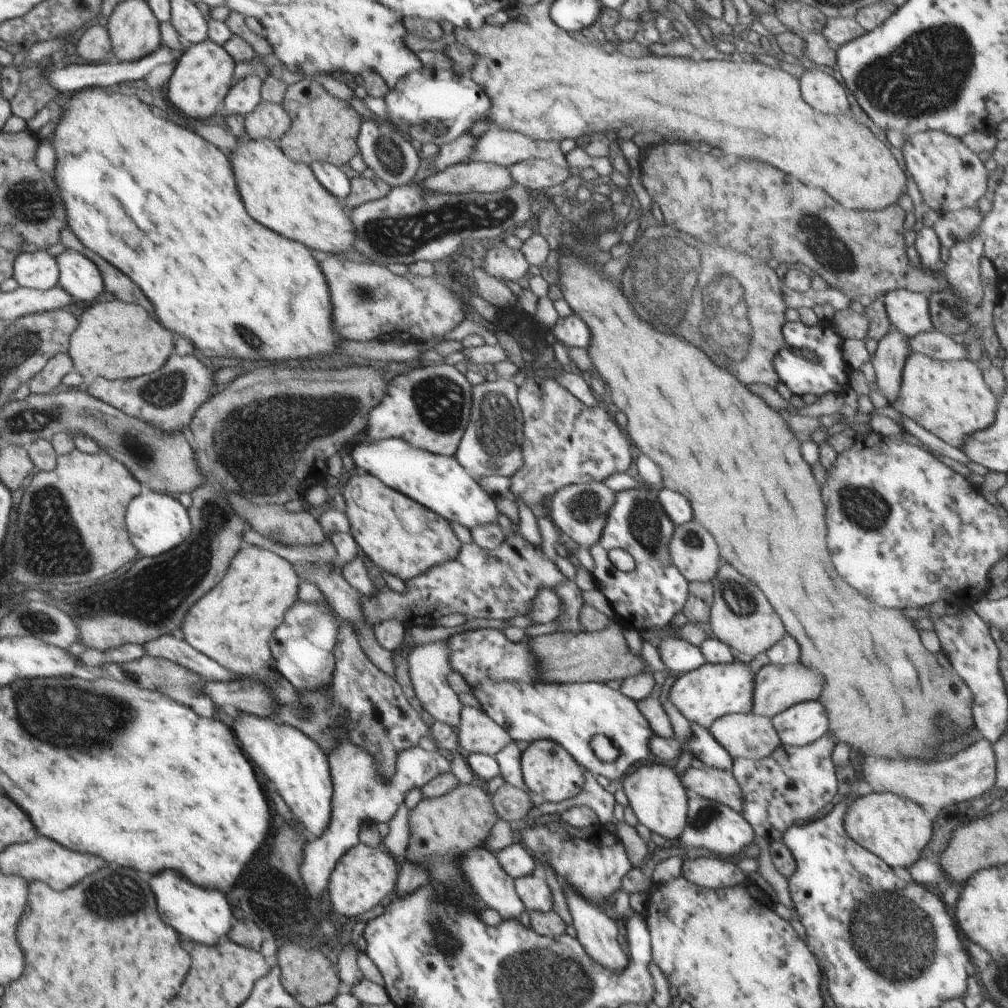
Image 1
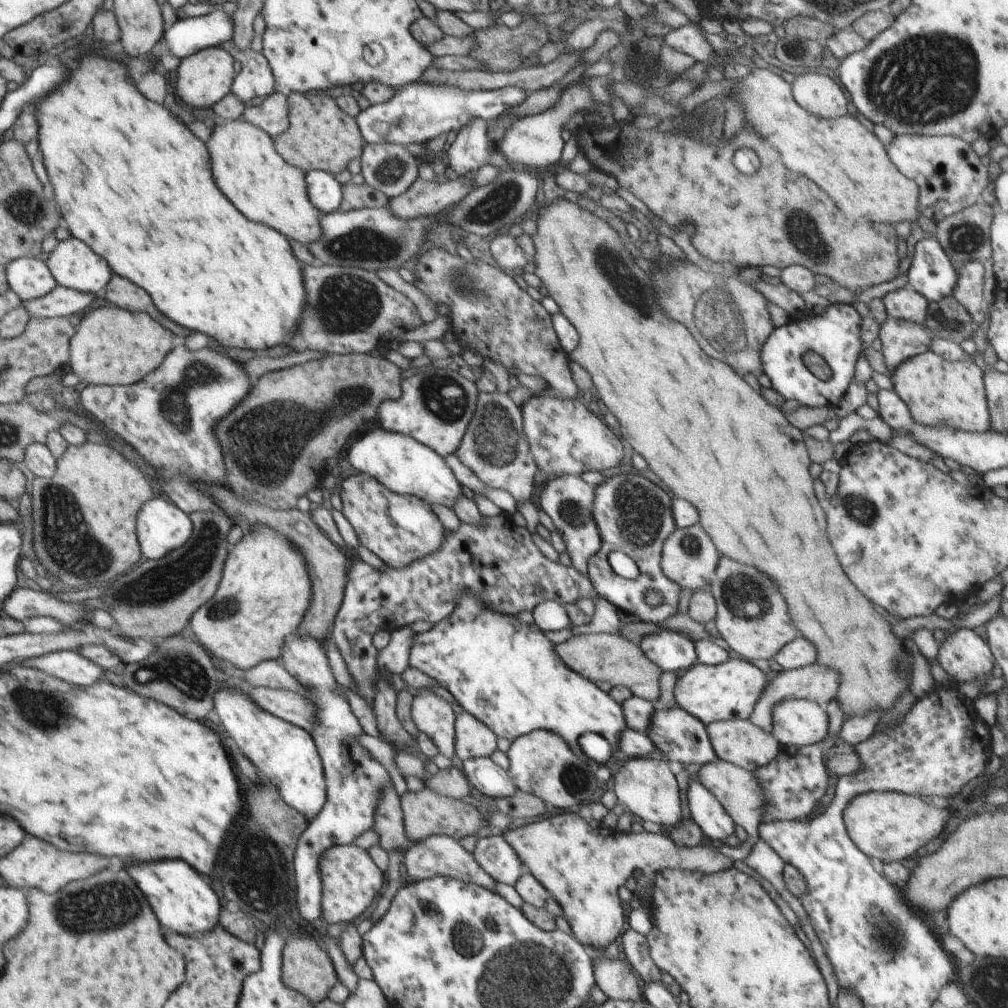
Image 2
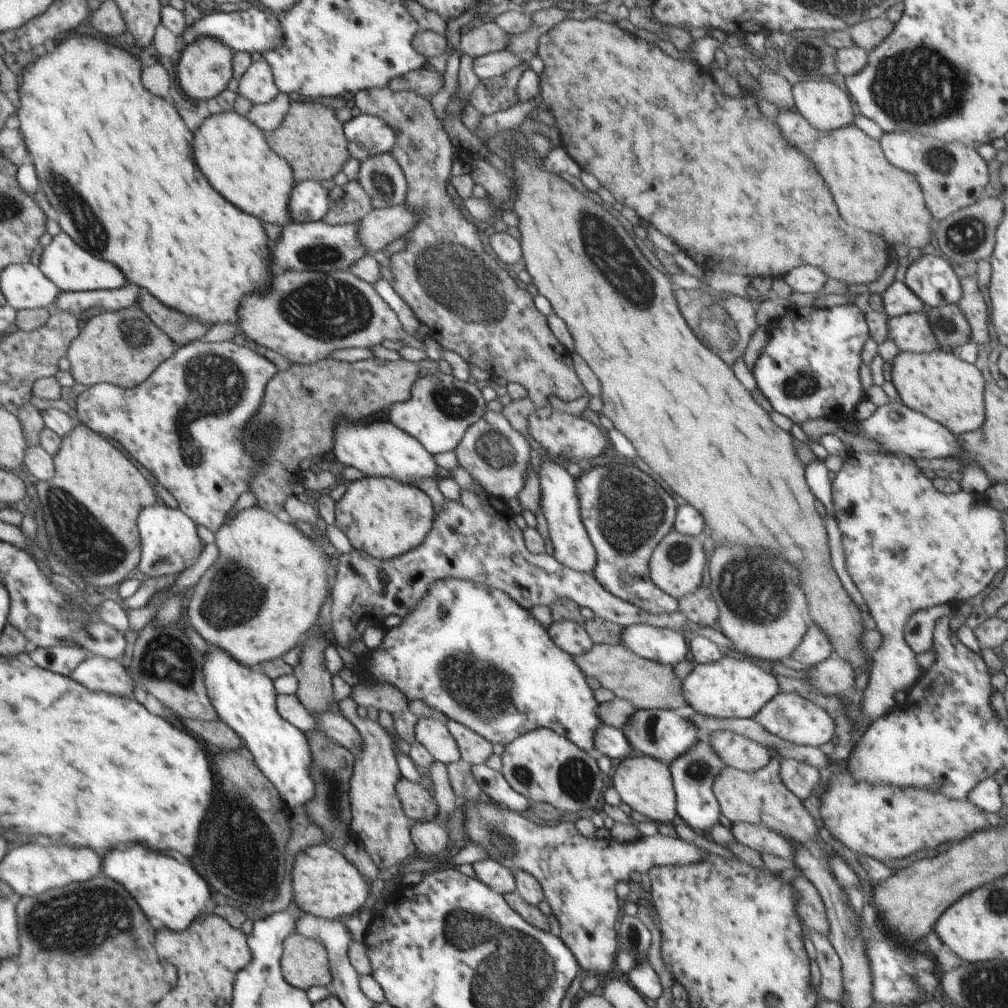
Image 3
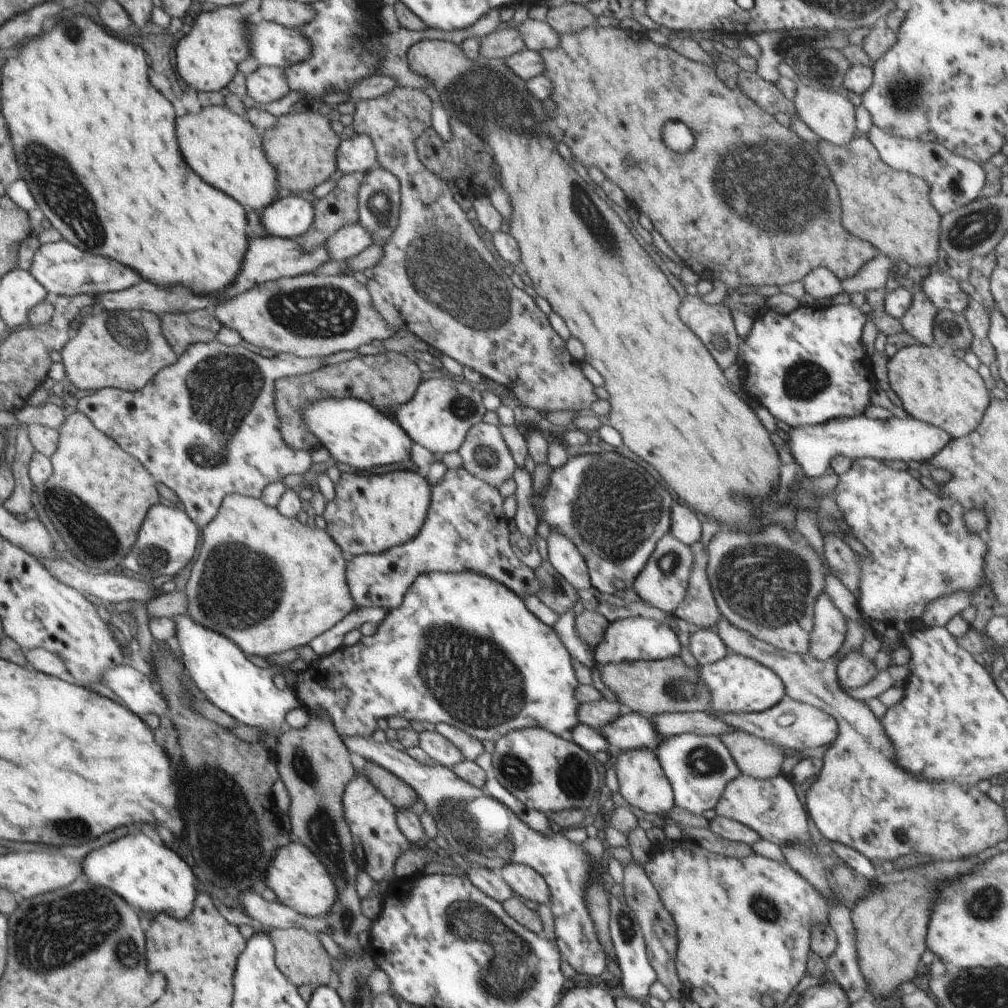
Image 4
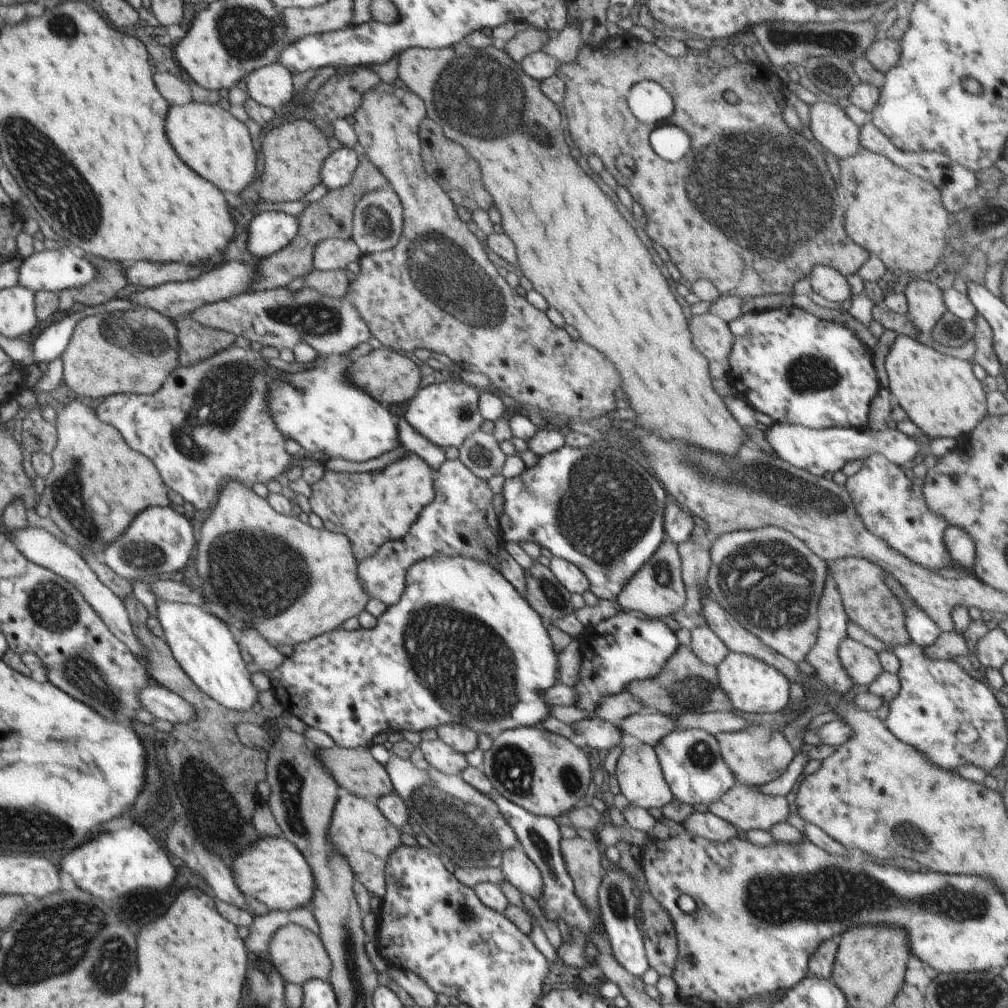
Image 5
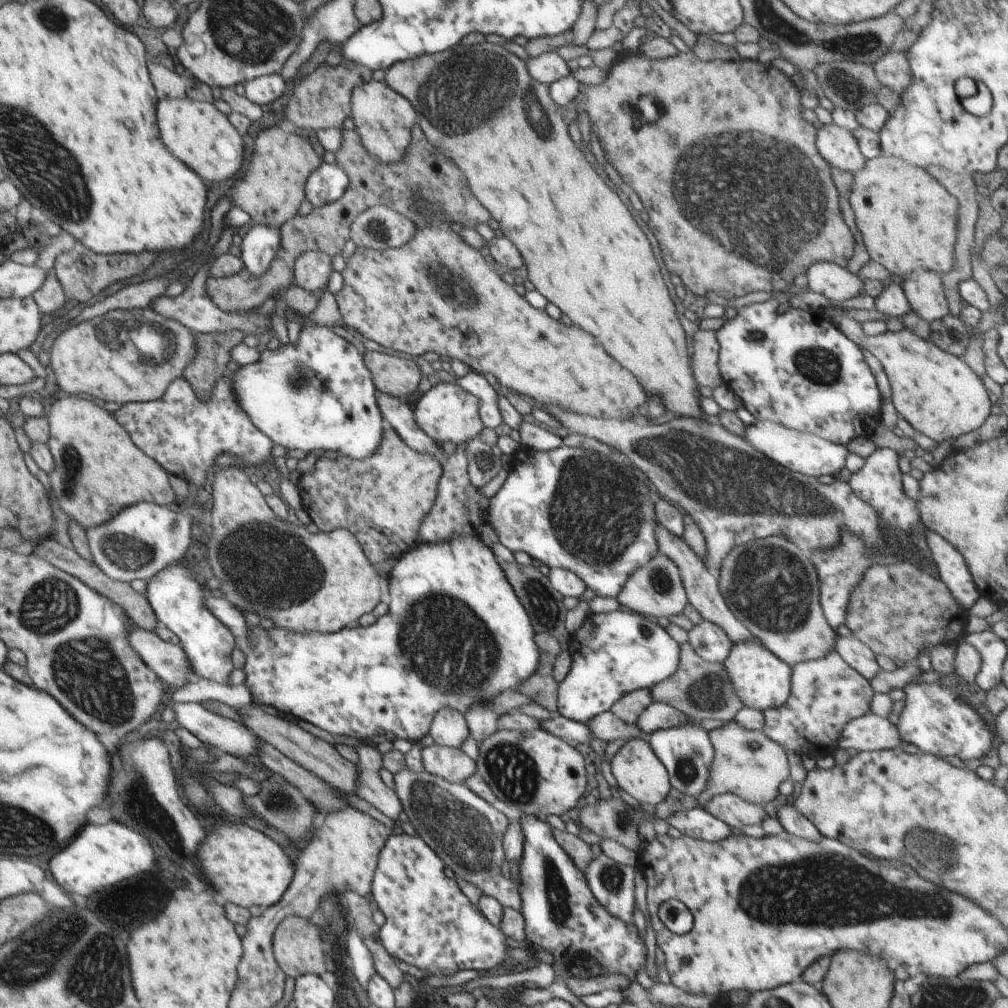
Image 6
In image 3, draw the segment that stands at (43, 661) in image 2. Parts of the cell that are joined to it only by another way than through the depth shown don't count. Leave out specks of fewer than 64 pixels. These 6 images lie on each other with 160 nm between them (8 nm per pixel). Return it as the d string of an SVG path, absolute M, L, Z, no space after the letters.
M90 655L71 672L71 677L90 690L104 691L128 698L134 696L136 682L120 659Z

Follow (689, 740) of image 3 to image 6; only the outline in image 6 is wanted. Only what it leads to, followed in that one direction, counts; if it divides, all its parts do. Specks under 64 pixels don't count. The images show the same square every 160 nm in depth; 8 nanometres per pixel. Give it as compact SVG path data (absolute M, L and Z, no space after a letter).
M557 711L552 713L552 718L542 721L542 729L550 734L554 734L557 738L562 738L573 747L578 744L591 744L595 737L587 723L575 722L561 716Z

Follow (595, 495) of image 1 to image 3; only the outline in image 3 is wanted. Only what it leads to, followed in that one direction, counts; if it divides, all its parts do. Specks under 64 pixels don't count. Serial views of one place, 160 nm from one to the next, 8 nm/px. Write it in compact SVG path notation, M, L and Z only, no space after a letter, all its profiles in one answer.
M547 459L541 462L538 474L542 495L541 506L547 520L554 558L569 569L593 574L597 556L581 519L576 480L570 476L566 468Z

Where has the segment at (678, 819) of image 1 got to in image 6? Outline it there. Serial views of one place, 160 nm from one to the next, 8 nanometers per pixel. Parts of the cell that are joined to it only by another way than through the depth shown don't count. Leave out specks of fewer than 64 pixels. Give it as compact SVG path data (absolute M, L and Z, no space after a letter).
M638 737L627 740L618 750L618 753L611 760L612 774L619 784L619 788L624 790L632 799L640 805L662 803L669 795L670 780L666 768L652 751L647 738Z

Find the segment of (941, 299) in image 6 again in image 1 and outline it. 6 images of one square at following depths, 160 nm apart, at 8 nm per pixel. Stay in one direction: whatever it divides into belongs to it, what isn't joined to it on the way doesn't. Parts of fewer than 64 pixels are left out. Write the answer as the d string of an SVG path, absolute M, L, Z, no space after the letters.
M892 326L878 341L877 350L871 358L878 392L887 398L890 405L899 397L903 369L911 352L910 340L911 338Z

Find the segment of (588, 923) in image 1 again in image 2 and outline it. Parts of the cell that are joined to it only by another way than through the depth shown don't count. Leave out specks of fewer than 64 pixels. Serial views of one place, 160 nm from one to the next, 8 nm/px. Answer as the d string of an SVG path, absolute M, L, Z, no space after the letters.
M596 951L591 954L598 988L612 1000L644 1001L643 984L628 962L607 960L603 953L604 951Z

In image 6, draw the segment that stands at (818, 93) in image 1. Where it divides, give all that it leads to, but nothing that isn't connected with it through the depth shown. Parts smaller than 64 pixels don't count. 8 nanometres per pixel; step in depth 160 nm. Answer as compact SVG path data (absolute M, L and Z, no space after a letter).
M836 122L816 123L816 126L816 147L818 153L827 161L826 164L852 175L864 168L866 159L850 130L838 126Z

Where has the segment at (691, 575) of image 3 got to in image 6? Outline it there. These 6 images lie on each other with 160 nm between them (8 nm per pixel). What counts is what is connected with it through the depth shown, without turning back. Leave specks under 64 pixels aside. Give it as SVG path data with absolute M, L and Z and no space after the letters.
M661 553L628 578L628 582L618 594L617 600L622 608L647 618L652 616L652 618L666 617L670 619L681 614L682 610L689 604L678 566L668 556Z

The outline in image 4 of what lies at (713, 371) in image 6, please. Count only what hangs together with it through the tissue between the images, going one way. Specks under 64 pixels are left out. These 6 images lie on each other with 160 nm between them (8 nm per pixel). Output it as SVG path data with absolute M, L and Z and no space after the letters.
M689 290L678 309L678 314L684 324L702 340L715 361L720 364L720 370L726 370L736 362L741 338L737 333L731 310L725 303L719 305L706 304L699 299L697 294Z

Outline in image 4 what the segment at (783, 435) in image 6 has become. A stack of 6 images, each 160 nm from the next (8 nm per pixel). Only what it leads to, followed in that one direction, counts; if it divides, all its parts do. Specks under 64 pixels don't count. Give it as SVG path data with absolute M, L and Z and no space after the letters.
M865 415L837 418L819 425L790 429L788 450L796 463L800 464L807 478L821 477L828 470L834 456L848 456L851 460L930 460L948 444L948 434L934 425L908 416L908 420L893 417L887 421L870 419Z

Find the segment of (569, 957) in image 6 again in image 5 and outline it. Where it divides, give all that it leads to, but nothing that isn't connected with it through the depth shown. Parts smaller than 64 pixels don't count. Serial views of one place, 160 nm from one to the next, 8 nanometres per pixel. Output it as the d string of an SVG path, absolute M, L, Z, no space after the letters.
M504 796L498 798L491 797L491 800L498 806L499 812L506 818L506 822L512 826L512 830L516 834L523 852L536 864L536 868L542 874L544 880L544 890L542 896L538 901L538 906L544 910L546 920L550 922L566 922L568 927L580 930L582 934L590 934L590 930L598 930L602 928L603 924L598 922L598 916L588 912L588 908L576 898L574 894L574 886L570 874L566 870L564 860L562 859L560 842L561 833L558 824L551 817L544 817L542 815L534 815L524 810L520 806L513 804L510 800L506 800Z

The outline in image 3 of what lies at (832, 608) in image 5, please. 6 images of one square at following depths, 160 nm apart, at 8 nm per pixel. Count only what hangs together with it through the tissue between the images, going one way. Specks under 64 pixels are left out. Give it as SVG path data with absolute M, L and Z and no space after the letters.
M810 626L802 644L794 649L791 654L796 662L801 662L806 668L816 667L822 660L826 660L832 654L832 644L826 638L826 634L820 632L818 626Z

